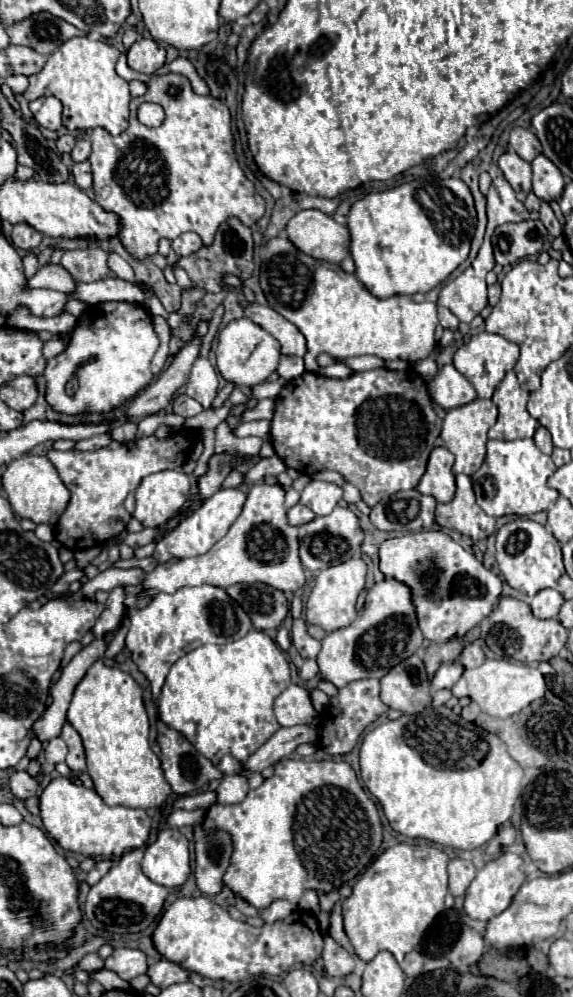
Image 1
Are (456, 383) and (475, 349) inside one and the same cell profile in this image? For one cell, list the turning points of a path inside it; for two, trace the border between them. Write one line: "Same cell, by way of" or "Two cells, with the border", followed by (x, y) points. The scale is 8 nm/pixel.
Two cells, with the border (453, 364), (454, 368), (460, 374), (463, 374), (470, 381), (470, 384), (474, 386), (478, 393), (478, 398)

